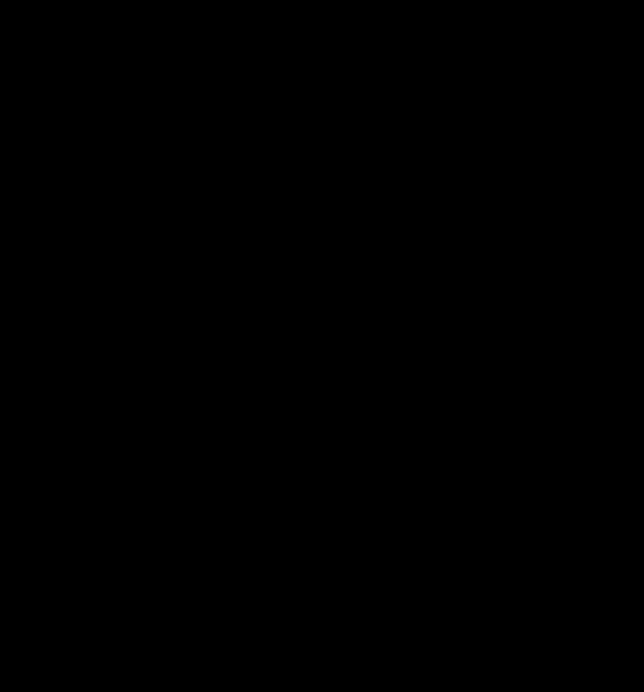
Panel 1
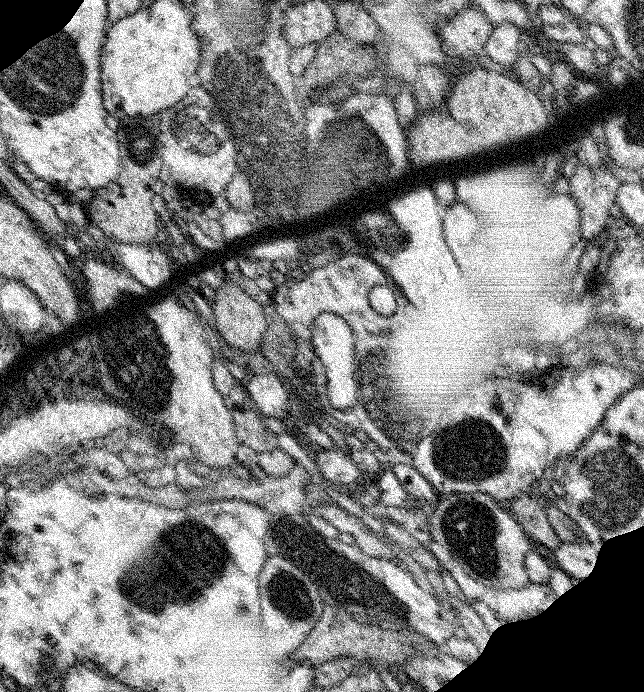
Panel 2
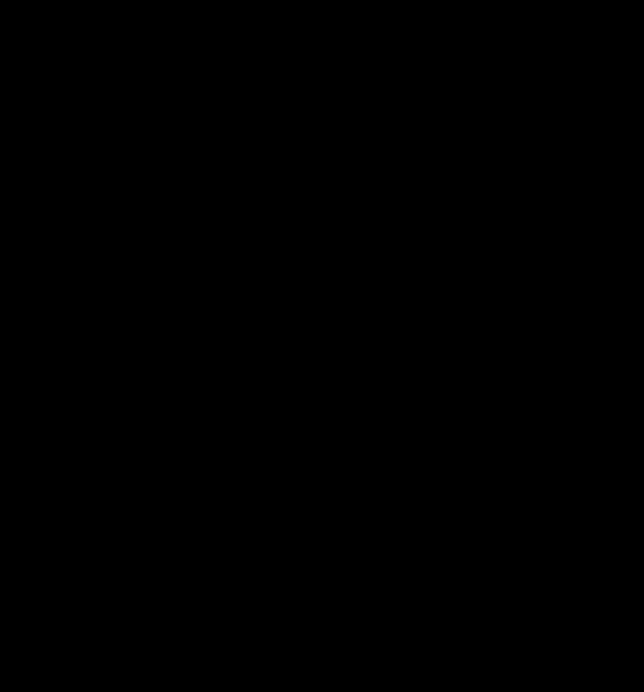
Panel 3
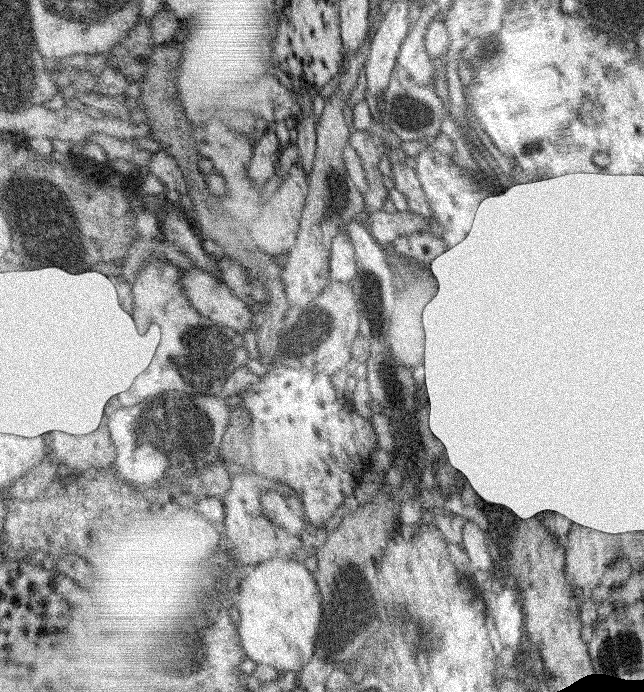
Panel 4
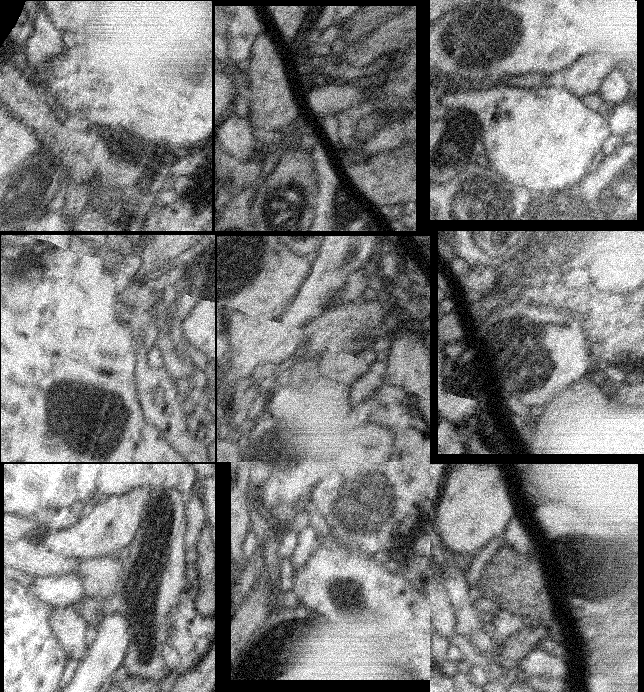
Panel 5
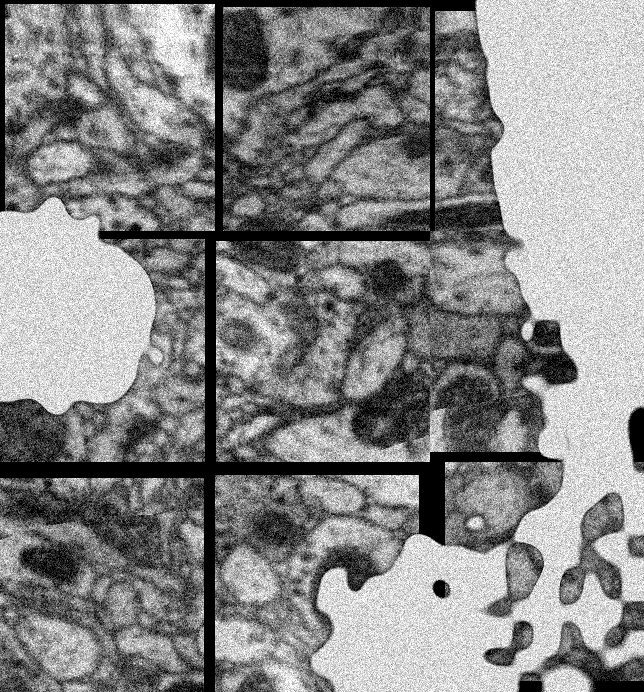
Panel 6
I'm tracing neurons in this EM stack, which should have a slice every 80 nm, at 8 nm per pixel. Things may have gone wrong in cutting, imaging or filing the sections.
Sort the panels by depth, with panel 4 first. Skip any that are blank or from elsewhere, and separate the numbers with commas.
4, 6, 5, 2

